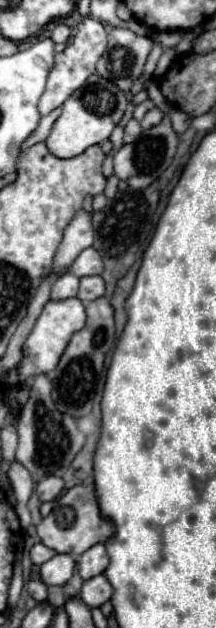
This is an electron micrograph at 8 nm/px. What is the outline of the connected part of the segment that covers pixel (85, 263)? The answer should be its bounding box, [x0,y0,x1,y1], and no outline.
[70,247,104,277]

